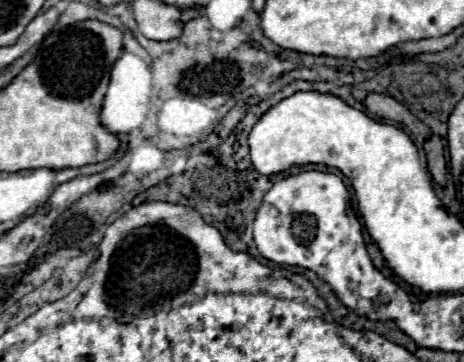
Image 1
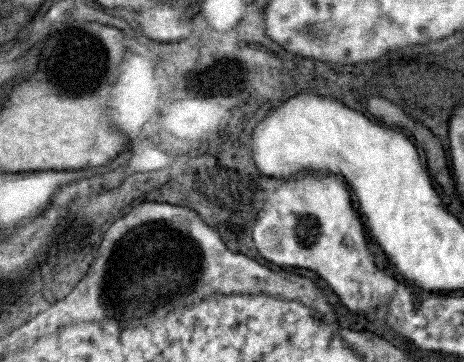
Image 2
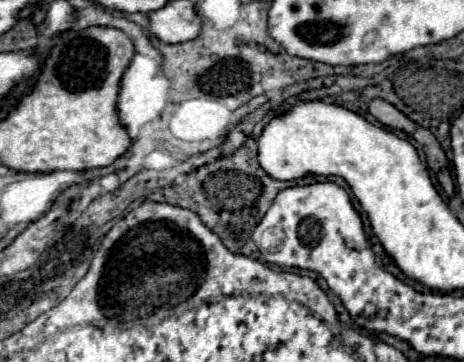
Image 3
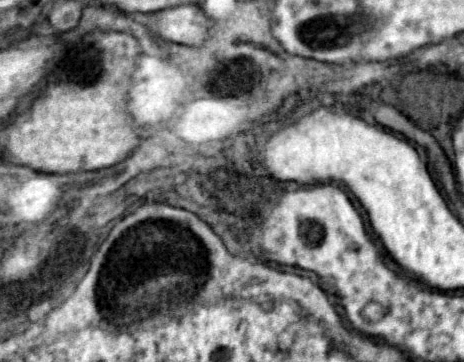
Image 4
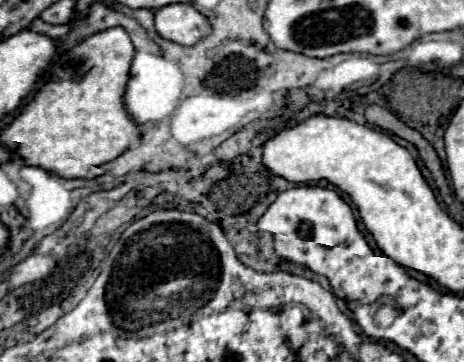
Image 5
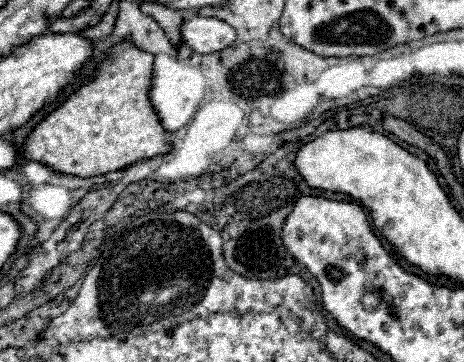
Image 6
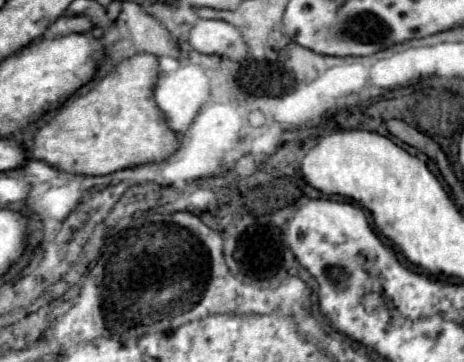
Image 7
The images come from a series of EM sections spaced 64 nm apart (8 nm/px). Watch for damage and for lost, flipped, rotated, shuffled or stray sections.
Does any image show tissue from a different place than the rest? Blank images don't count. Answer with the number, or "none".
none

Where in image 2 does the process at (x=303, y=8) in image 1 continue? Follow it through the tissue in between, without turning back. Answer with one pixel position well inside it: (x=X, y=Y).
(x=351, y=2)

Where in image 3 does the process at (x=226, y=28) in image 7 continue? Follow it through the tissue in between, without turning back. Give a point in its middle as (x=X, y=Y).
(x=177, y=23)

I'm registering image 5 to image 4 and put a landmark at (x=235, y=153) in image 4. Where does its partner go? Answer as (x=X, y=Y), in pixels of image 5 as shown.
(x=225, y=150)

